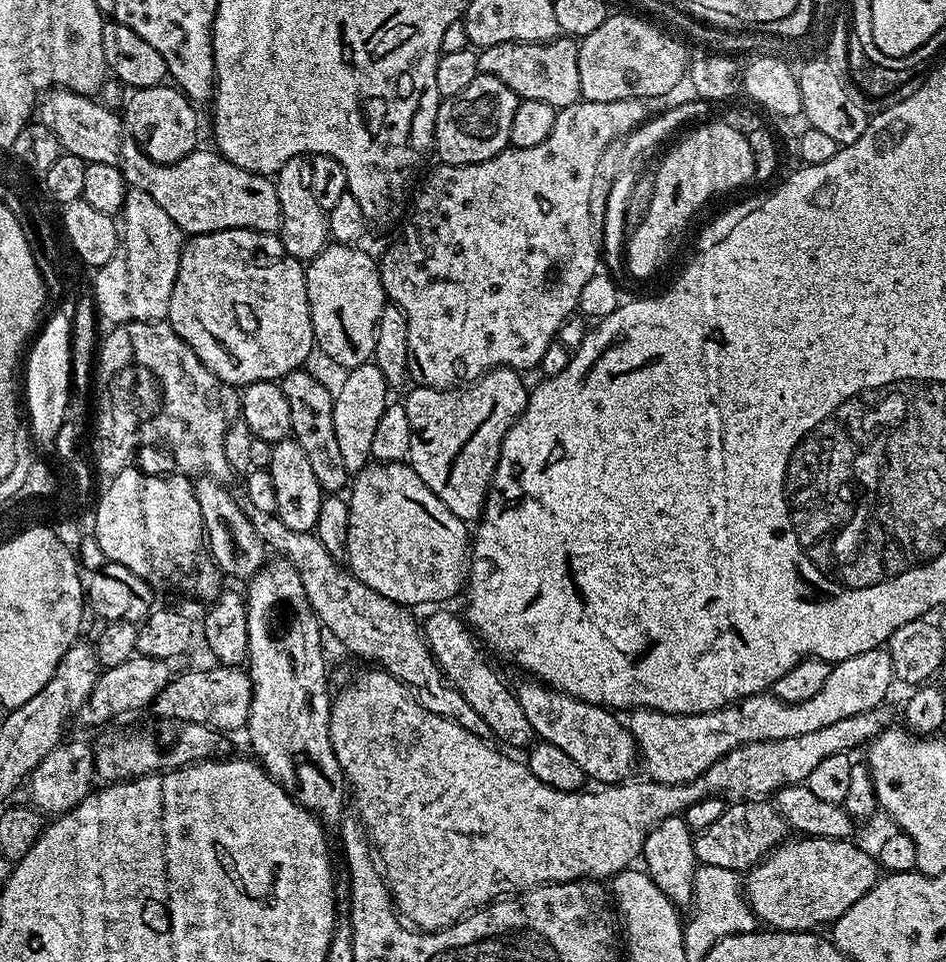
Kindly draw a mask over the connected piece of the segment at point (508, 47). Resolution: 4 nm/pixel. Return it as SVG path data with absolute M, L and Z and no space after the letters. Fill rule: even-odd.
M557 38L534 44L502 42L489 48L481 48L478 52L478 66L483 75L493 76L506 82L506 86L510 86L510 90L514 90L514 94L520 100L546 102L546 106L559 110L581 99L580 87L578 86L578 44L572 38Z

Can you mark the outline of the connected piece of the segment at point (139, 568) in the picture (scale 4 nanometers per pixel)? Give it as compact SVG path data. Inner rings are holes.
M126 466L111 477L108 489L96 504L96 529L94 535L102 546L105 561L126 566L138 578L142 578L153 590L177 588L180 592L192 592L205 602L212 602L221 591L221 573L206 551L202 510L198 506L193 481L184 474L151 476L135 466Z

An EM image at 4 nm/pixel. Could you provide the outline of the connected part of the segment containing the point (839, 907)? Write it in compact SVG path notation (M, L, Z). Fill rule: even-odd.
M792 838L772 849L765 860L761 860L746 876L746 895L752 913L761 925L777 932L811 932L819 929L819 924L831 925L862 894L866 894L882 875L882 869L873 853L852 844L851 839L831 840L830 838Z

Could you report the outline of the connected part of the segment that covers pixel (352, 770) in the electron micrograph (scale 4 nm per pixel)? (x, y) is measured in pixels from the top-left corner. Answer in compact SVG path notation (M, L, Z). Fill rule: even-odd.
M372 670L376 672L364 672L361 676L356 676L353 678L352 681L349 682L348 685L345 686L344 689L341 690L340 693L335 693L333 702L332 702L332 709L330 710L330 742L334 746L334 754L338 758L338 766L342 771L344 771L344 779L346 781L347 787L350 789L350 796L356 799L356 808L354 808L355 815L359 816L360 823L363 824L365 833L369 840L372 841L375 851L378 853L378 860L379 863L382 865L382 871L384 873L384 879L388 881L388 891L392 894L392 903L394 905L395 911L399 913L401 917L409 925L415 926L417 929L423 930L425 932L438 932L442 928L448 928L452 924L457 924L460 920L463 920L464 917L472 915L474 912L480 911L481 908L488 907L489 904L501 899L501 898L511 898L521 892L528 891L529 888L538 888L542 884L565 884L566 882L570 882L571 880L575 880L577 882L584 882L584 881L592 881L592 882L600 882L603 881L603 876L605 878L611 878L616 875L616 873L621 872L623 868L629 867L641 855L643 850L643 844L646 842L646 838L648 836L648 832L651 831L652 828L658 826L663 819L670 818L671 816L679 816L683 813L685 808L688 808L694 802L698 802L702 798L706 798L707 796L718 796L721 798L727 798L729 801L732 802L739 802L745 798L768 798L771 797L779 788L785 788L786 786L790 786L791 784L802 784L808 781L810 778L810 774L818 767L818 762L823 762L827 756L830 754L838 754L839 752L847 752L851 753L853 751L852 748L856 748L861 744L861 746L867 745L869 742L873 740L876 736L880 735L881 732L884 731L885 728L889 727L890 720L888 720L888 712L887 707L881 706L879 708L871 708L870 710L866 710L862 714L854 714L850 718L842 718L842 722L834 722L830 726L822 726L822 730L810 730L810 734L798 734L798 738L782 738L781 740L767 740L766 742L750 742L749 744L744 744L740 748L735 748L734 750L730 750L730 754L726 754L722 758L718 758L718 762L714 762L710 765L710 767L705 770L705 772L700 775L698 778L694 778L690 782L686 782L685 784L659 784L657 780L649 780L647 778L641 778L641 780L636 780L637 778L629 779L627 782L621 782L618 784L610 784L607 786L600 786L597 787L597 792L588 792L589 790L581 790L579 792L559 792L558 790L554 790L550 786L546 786L546 782L538 782L538 778L534 778L534 774L531 770L528 769L527 763L521 762L520 764L516 760L511 760L510 757L507 756L507 751L501 750L499 752L496 748L491 748L488 745L489 741L485 739L483 736L475 736L470 730L466 730L462 726L458 726L458 722L450 722L446 718L442 718L438 714L430 714L430 710L426 710L421 704L414 698L414 694L405 686L401 680L398 678L394 678L389 674L389 672L385 672L383 670Z

